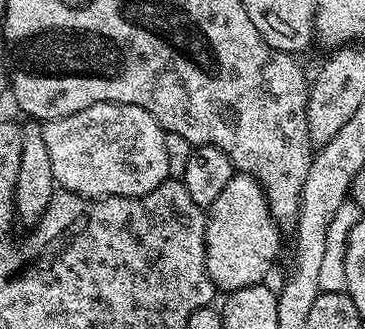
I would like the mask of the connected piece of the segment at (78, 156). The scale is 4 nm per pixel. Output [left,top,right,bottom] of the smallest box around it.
[42,102,170,198]

